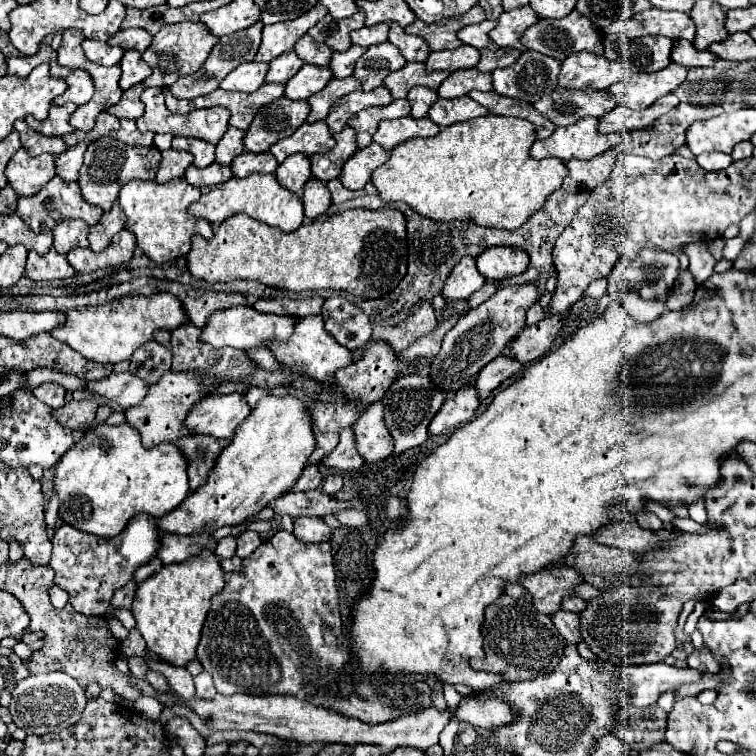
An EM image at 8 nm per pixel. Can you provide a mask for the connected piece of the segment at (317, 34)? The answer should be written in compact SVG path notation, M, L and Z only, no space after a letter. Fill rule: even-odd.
M357 12L353 14L351 18L343 18L343 20L335 20L331 18L329 14L319 20L311 30L309 34L321 42L321 44L327 44L331 50L335 52L345 52L349 46L351 46L351 40L349 40L349 32L353 30L359 30L365 26L365 14L363 12Z

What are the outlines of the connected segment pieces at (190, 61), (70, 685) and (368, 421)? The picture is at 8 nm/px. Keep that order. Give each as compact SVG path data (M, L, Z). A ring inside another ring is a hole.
M179 22L163 26L155 36L151 46L143 52L143 60L151 66L151 76L145 80L145 86L171 86L181 76L195 74L201 64L207 60L211 48L217 44L217 36L213 36L203 22Z
M47 672L31 674L15 686L11 694L9 712L17 728L23 728L27 734L45 734L49 730L55 730L55 726L57 728L73 726L81 718L85 704L87 704L85 688L81 688L77 680L67 676L65 672Z
M383 402L371 404L353 424L357 450L365 462L385 460L393 454L393 436L385 428Z

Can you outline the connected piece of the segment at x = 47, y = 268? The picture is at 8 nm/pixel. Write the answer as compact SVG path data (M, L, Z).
M51 248L47 254L39 256L37 252L29 252L25 276L39 282L39 280L57 280L57 278L71 278L75 270L65 260L63 254L59 254L55 248Z

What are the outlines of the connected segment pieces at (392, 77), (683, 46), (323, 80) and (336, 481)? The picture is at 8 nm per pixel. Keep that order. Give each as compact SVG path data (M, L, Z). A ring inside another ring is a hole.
M407 62L401 70L389 74L383 84L391 90L393 98L405 98L413 86L427 86L431 90L437 90L447 76L449 72L427 72L425 64Z
M673 40L671 60L691 68L691 66L709 66L715 62L715 56L709 50L697 50L689 40Z
M305 64L287 84L285 84L285 96L291 100L307 100L315 92L323 90L327 82L333 78L333 72L329 66L313 66Z
M339 474L329 476L329 478L325 478L325 482L323 482L323 492L329 494L329 496L333 496L335 492L341 490L341 484L343 484L343 478L341 478Z

